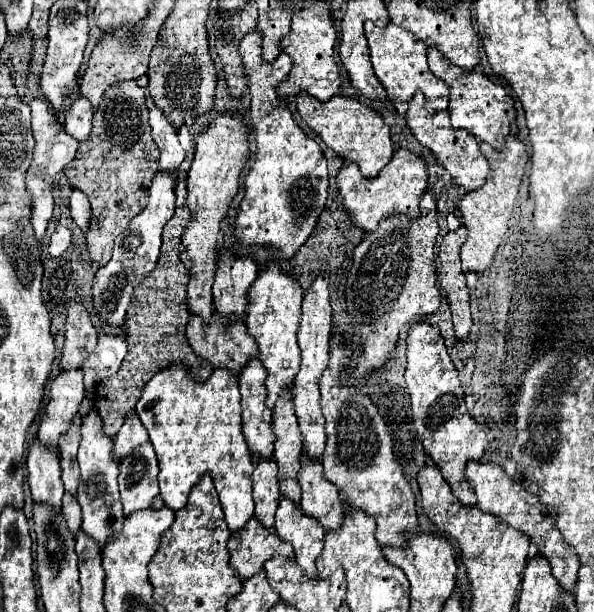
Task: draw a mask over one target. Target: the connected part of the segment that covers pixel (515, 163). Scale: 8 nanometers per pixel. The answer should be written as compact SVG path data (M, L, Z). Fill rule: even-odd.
M508 135L506 147L502 151L492 149L486 143L480 143L480 147L482 147L482 155L490 163L488 179L480 189L466 193L458 203L458 211L462 213L462 225L468 229L468 239L462 247L462 271L464 273L470 273L470 271L478 273L492 265L494 253L496 253L498 245L502 243L504 233L508 231L508 221L510 221L510 215L514 209L514 201L516 201L518 187L520 187L520 181L524 175L524 167L528 161L524 143L512 135Z

